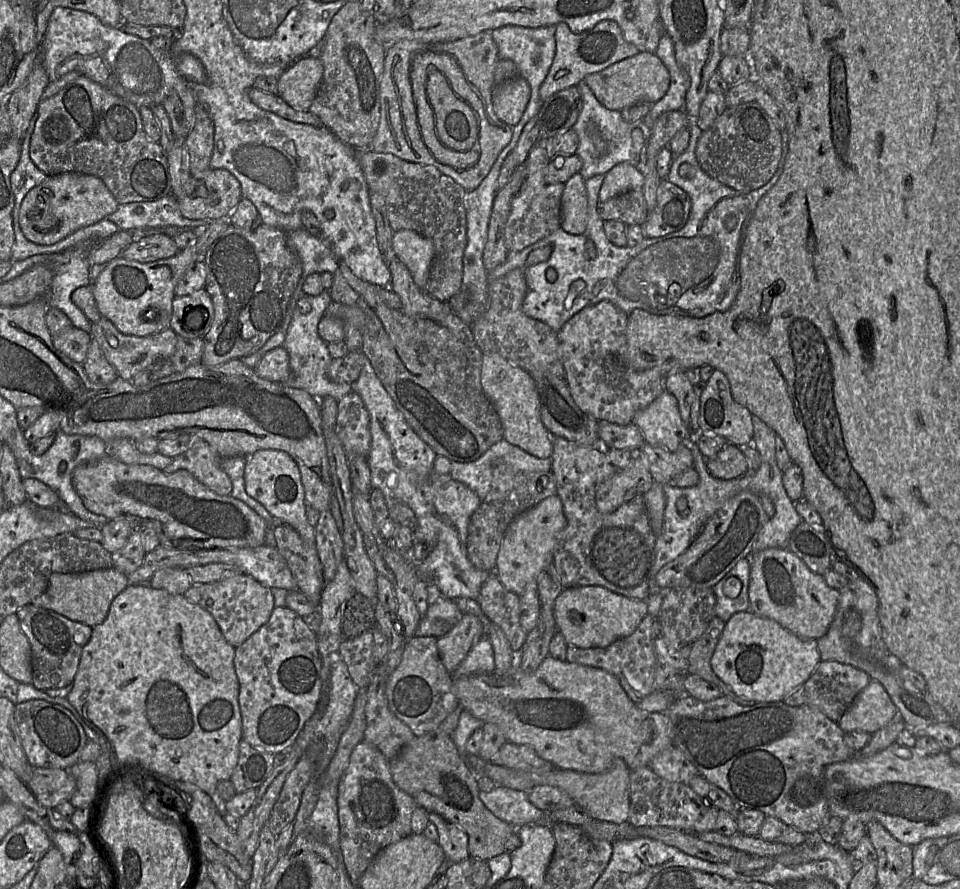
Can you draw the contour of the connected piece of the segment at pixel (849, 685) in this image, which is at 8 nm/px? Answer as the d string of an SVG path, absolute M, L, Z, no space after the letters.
M821 661L809 679L783 700L789 706L811 705L838 722L856 696L869 684L870 676L861 669L837 661Z

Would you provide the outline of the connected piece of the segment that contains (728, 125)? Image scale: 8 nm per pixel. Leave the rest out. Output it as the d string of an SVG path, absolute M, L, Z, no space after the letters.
M757 101L727 107L713 125L702 131L696 158L709 176L736 190L748 192L765 185L781 158L781 131Z

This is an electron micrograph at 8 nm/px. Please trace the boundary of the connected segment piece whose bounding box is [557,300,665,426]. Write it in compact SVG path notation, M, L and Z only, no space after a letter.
M603 300L581 309L557 332L565 380L576 405L598 422L607 421L621 426L632 423L635 414L655 401L665 390L665 376L658 370L635 370L622 362L627 321L628 314L612 302Z

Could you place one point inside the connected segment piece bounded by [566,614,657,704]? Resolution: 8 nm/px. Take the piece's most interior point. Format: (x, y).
(632, 660)

